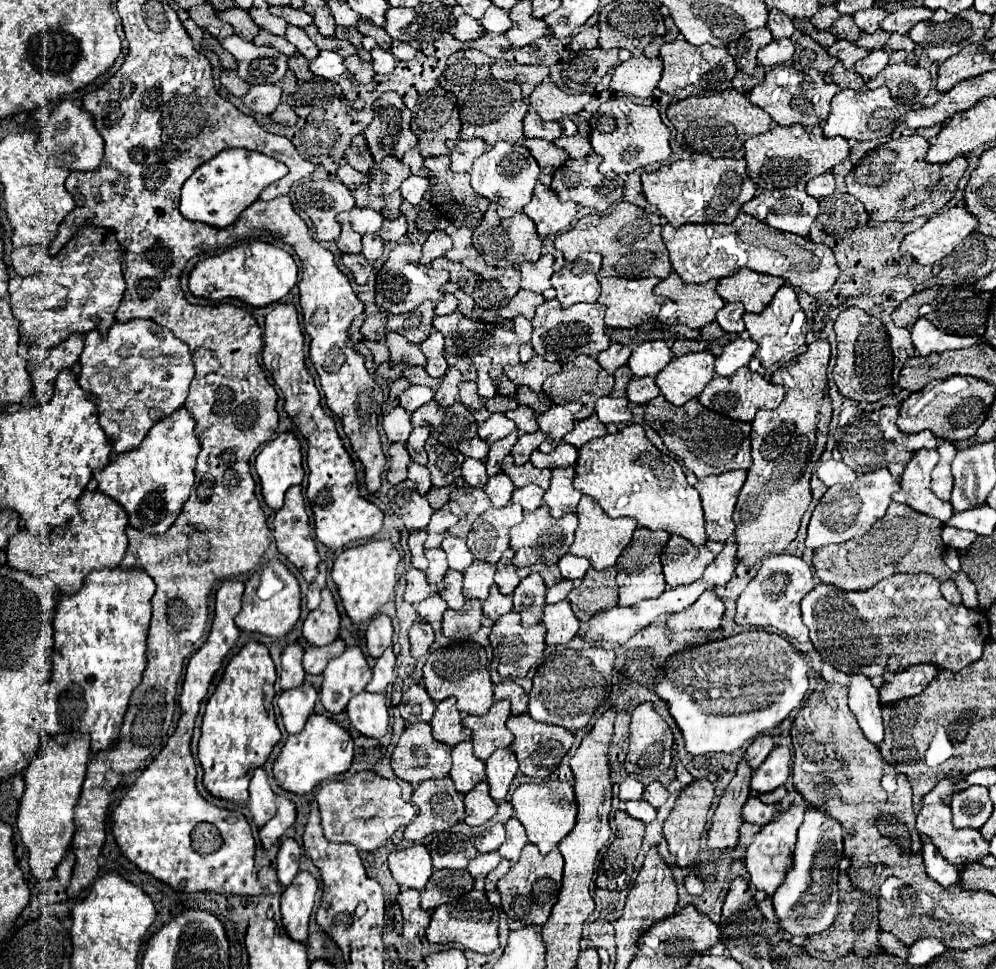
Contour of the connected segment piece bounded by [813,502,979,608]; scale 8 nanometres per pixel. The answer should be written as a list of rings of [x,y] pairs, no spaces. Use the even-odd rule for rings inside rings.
[[[891,502],[887,514],[873,524],[873,528],[857,538],[843,544],[829,544],[815,552],[813,556],[813,568],[817,572],[817,578],[825,584],[835,584],[841,590],[867,590],[881,582],[883,578],[889,578],[893,574],[905,572],[905,574],[931,574],[937,580],[957,580],[957,588],[963,596],[963,604],[967,608],[979,606],[979,596],[975,590],[975,584],[963,574],[963,572],[951,572],[951,568],[943,562],[945,542],[941,540],[941,528],[943,524],[937,518],[931,518],[927,514],[915,512],[907,504]]]

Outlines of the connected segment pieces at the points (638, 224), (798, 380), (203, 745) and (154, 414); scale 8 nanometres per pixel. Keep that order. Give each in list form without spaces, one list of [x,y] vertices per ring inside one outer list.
[[[619,202],[611,212],[599,216],[583,216],[571,230],[555,238],[555,248],[563,252],[567,262],[573,262],[581,252],[599,252],[603,256],[601,276],[625,278],[667,278],[671,272],[669,252],[661,238],[661,218],[631,202]]]
[[[811,342],[805,354],[785,362],[773,372],[771,382],[785,386],[783,404],[769,412],[757,412],[751,422],[753,466],[747,470],[747,480],[739,492],[733,514],[737,524],[737,560],[747,568],[753,568],[759,558],[787,548],[787,544],[797,536],[799,522],[811,502],[811,472],[825,452],[833,410],[825,376],[827,364],[829,342]]]
[[[251,640],[239,650],[237,656],[229,660],[221,682],[207,700],[199,738],[199,762],[203,766],[203,784],[213,796],[247,802],[247,786],[253,776],[251,772],[265,764],[271,748],[281,740],[271,704],[275,680],[275,664],[269,650]]]
[[[141,318],[115,322],[105,336],[93,328],[85,338],[79,364],[79,384],[97,396],[99,424],[105,428],[109,440],[113,440],[113,452],[135,448],[161,416],[185,404],[189,384],[195,376],[187,344],[157,322]]]

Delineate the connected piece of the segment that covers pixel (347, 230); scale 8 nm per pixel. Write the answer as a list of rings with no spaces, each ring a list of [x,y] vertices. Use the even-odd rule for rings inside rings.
[[[343,224],[337,246],[341,252],[361,252],[361,236],[351,228],[351,224]]]

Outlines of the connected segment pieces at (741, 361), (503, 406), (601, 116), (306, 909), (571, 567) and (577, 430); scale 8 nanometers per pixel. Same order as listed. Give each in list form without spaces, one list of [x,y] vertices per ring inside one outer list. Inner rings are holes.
[[[733,340],[723,348],[723,354],[715,362],[715,372],[721,376],[731,376],[739,368],[747,366],[757,352],[757,344],[753,340]]]
[[[501,394],[485,400],[485,408],[487,408],[489,412],[507,412],[507,410],[513,410],[513,408],[517,408],[517,406],[519,406],[519,404],[517,404],[515,398],[507,398],[507,396],[501,396]]]
[[[615,98],[601,104],[599,114],[591,116],[591,146],[593,152],[603,156],[599,172],[613,170],[617,174],[633,172],[651,162],[665,162],[673,150],[669,144],[671,130],[663,124],[659,110],[655,106],[633,104],[629,98]]]
[[[299,872],[295,880],[283,890],[281,896],[281,914],[283,926],[289,936],[297,942],[305,942],[307,938],[307,924],[315,904],[317,880],[311,872]]]
[[[565,554],[561,560],[559,560],[559,570],[563,574],[563,578],[583,578],[587,568],[589,568],[589,560],[585,558],[579,558],[579,556],[573,556],[573,554]]]
[[[593,414],[593,416],[589,416],[589,418],[581,420],[581,422],[575,422],[575,428],[571,430],[569,436],[565,436],[565,442],[573,444],[575,448],[581,448],[589,440],[599,438],[599,436],[605,436],[605,434],[607,434],[605,424]]]

